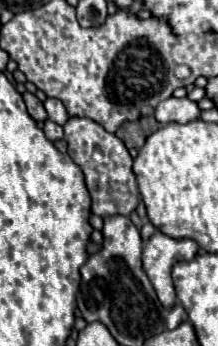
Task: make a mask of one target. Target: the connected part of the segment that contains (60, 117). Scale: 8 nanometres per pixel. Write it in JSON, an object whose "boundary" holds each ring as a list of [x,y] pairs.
{"boundary":[[[47,98],[47,100],[45,100],[45,110],[47,110],[49,118],[51,118],[55,124],[61,124],[61,126],[63,126],[63,124],[67,122],[67,118],[69,118],[63,102],[57,100],[57,98]]]}

